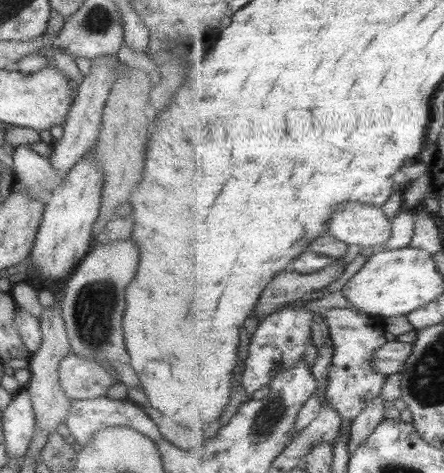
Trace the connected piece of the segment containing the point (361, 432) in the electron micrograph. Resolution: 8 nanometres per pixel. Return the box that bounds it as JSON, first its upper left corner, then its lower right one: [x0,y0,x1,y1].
[349,397,385,456]

